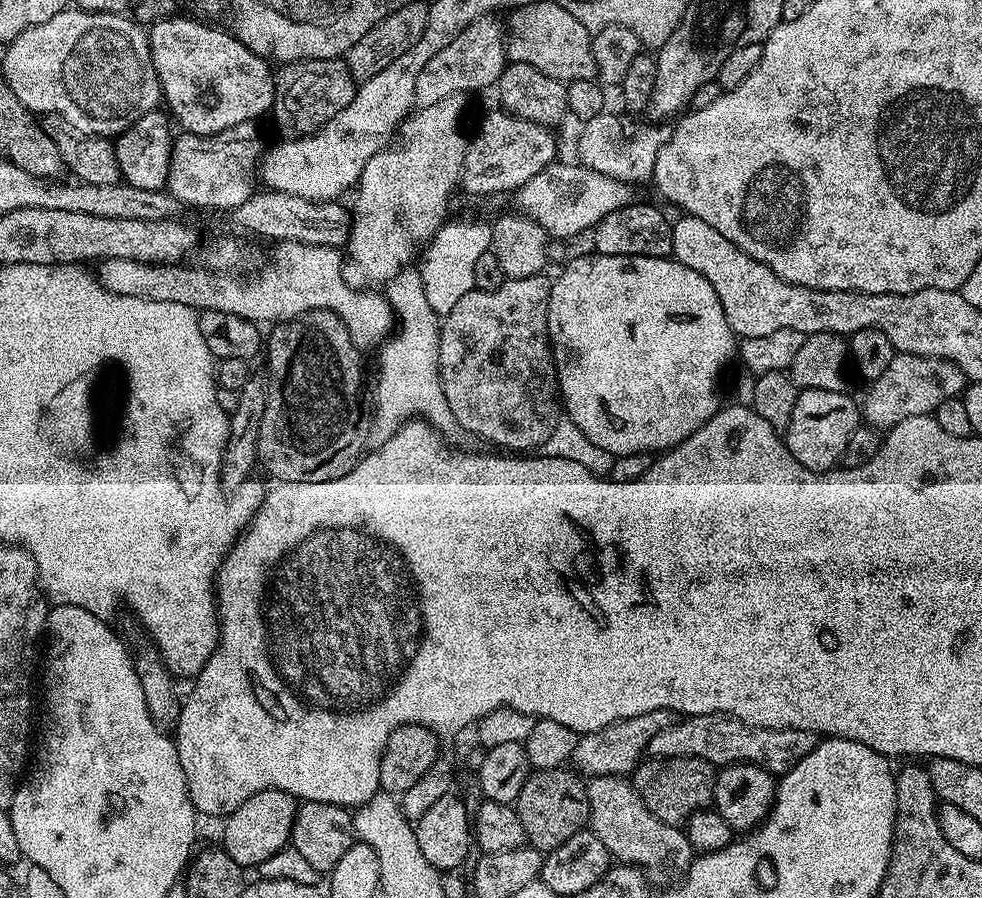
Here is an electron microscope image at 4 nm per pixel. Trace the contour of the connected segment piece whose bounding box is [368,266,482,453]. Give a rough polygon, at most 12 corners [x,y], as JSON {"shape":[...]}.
{"shape":[[415,267],[386,285],[394,331],[380,352],[368,448],[412,417],[453,449],[458,426],[440,382],[441,317]]}

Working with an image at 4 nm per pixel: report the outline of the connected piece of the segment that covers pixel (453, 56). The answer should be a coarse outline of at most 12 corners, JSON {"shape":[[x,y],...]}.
{"shape":[[478,18],[438,50],[416,83],[416,104],[499,85],[506,32]]}

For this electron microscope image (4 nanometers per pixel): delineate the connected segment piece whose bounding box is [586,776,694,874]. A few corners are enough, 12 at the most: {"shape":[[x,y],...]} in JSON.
{"shape":[[627,779],[587,781],[587,827],[609,857],[660,872],[694,853]]}

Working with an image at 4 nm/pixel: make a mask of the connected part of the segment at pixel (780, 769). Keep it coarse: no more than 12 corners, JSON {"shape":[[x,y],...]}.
{"shape":[[690,716],[650,738],[647,755],[788,772],[815,732]]}

